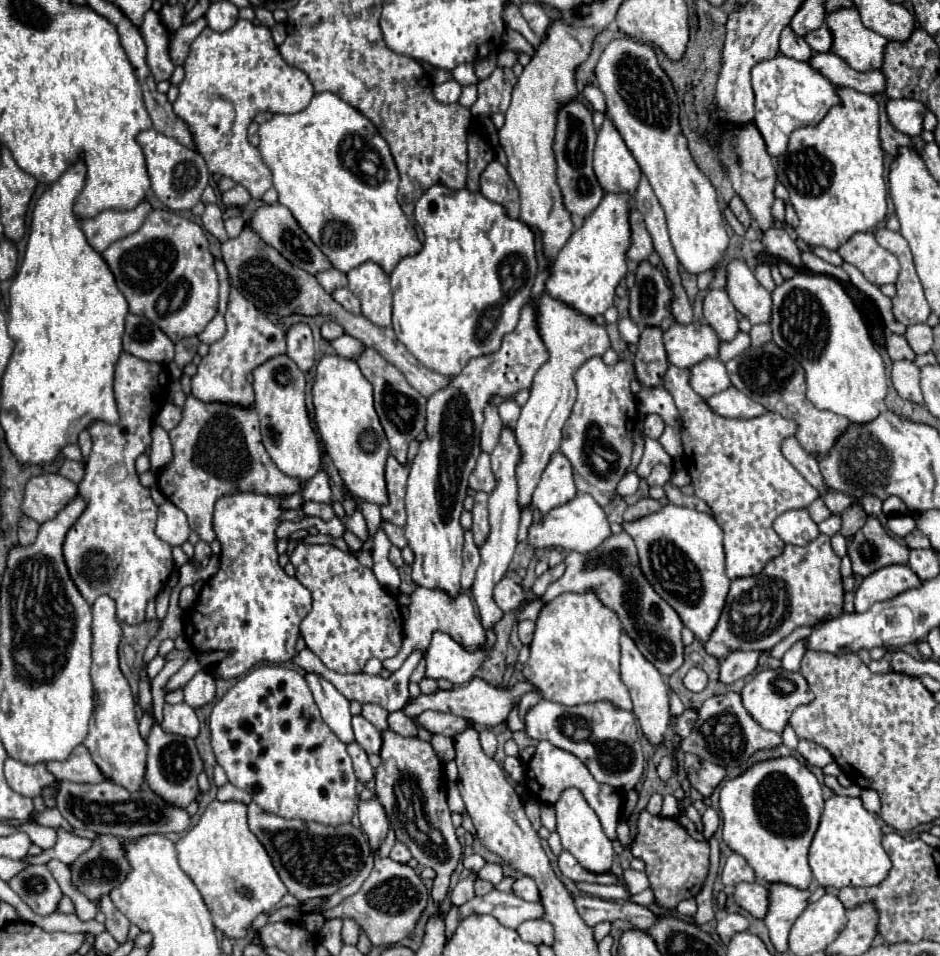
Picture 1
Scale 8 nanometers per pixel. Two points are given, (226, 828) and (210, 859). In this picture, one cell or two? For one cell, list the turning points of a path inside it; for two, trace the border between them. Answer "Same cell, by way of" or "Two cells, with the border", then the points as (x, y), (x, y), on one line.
Same cell, by way of (215, 842)

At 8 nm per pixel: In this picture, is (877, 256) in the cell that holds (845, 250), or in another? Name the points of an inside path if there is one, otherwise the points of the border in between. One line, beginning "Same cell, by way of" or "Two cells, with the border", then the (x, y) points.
Same cell, by way of (868, 265)

